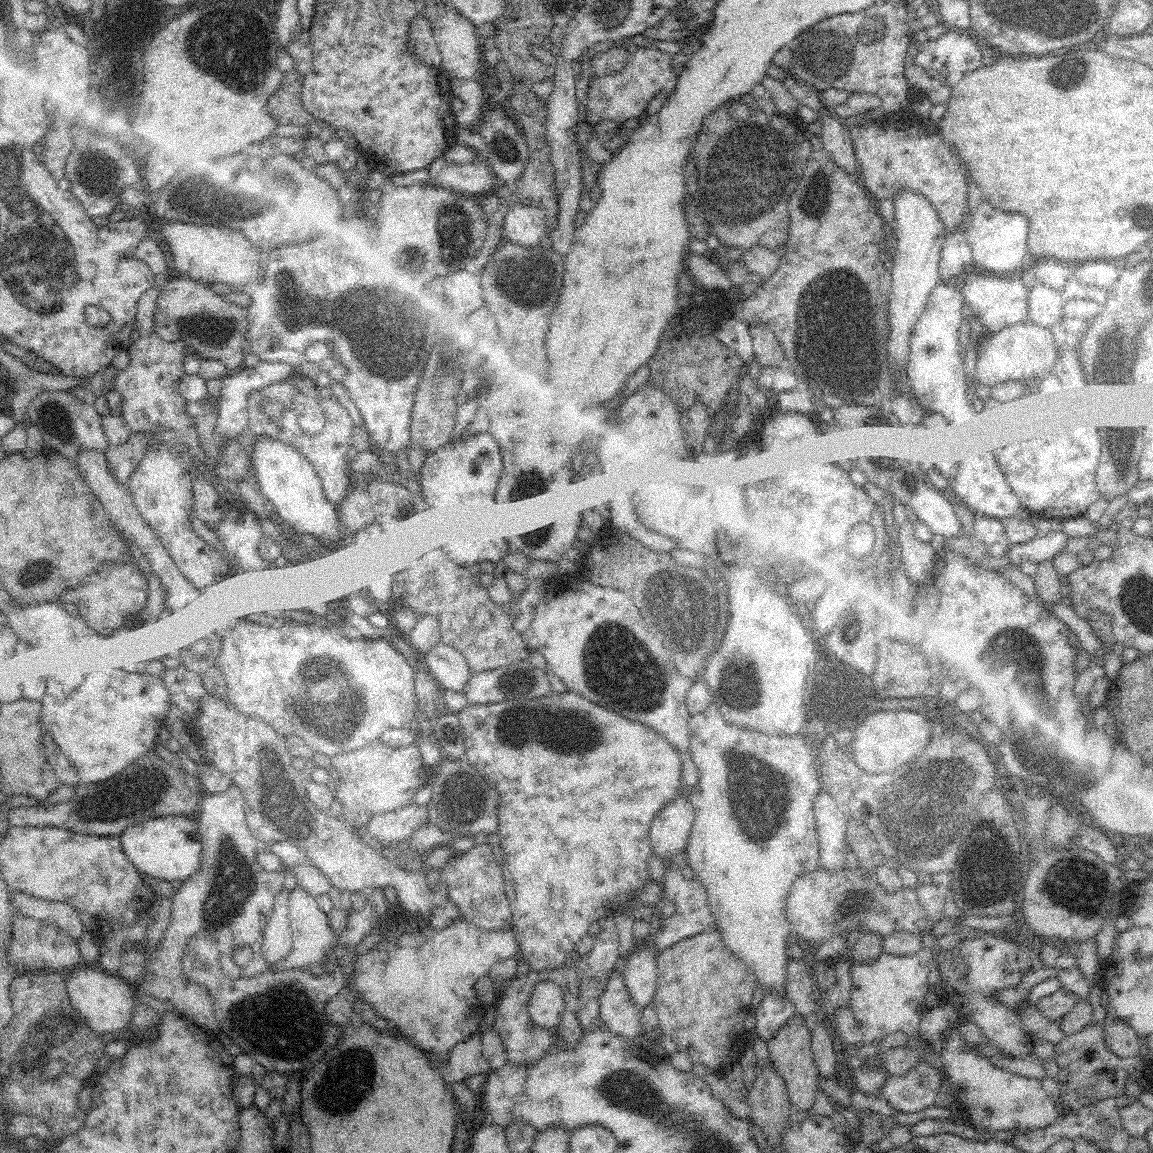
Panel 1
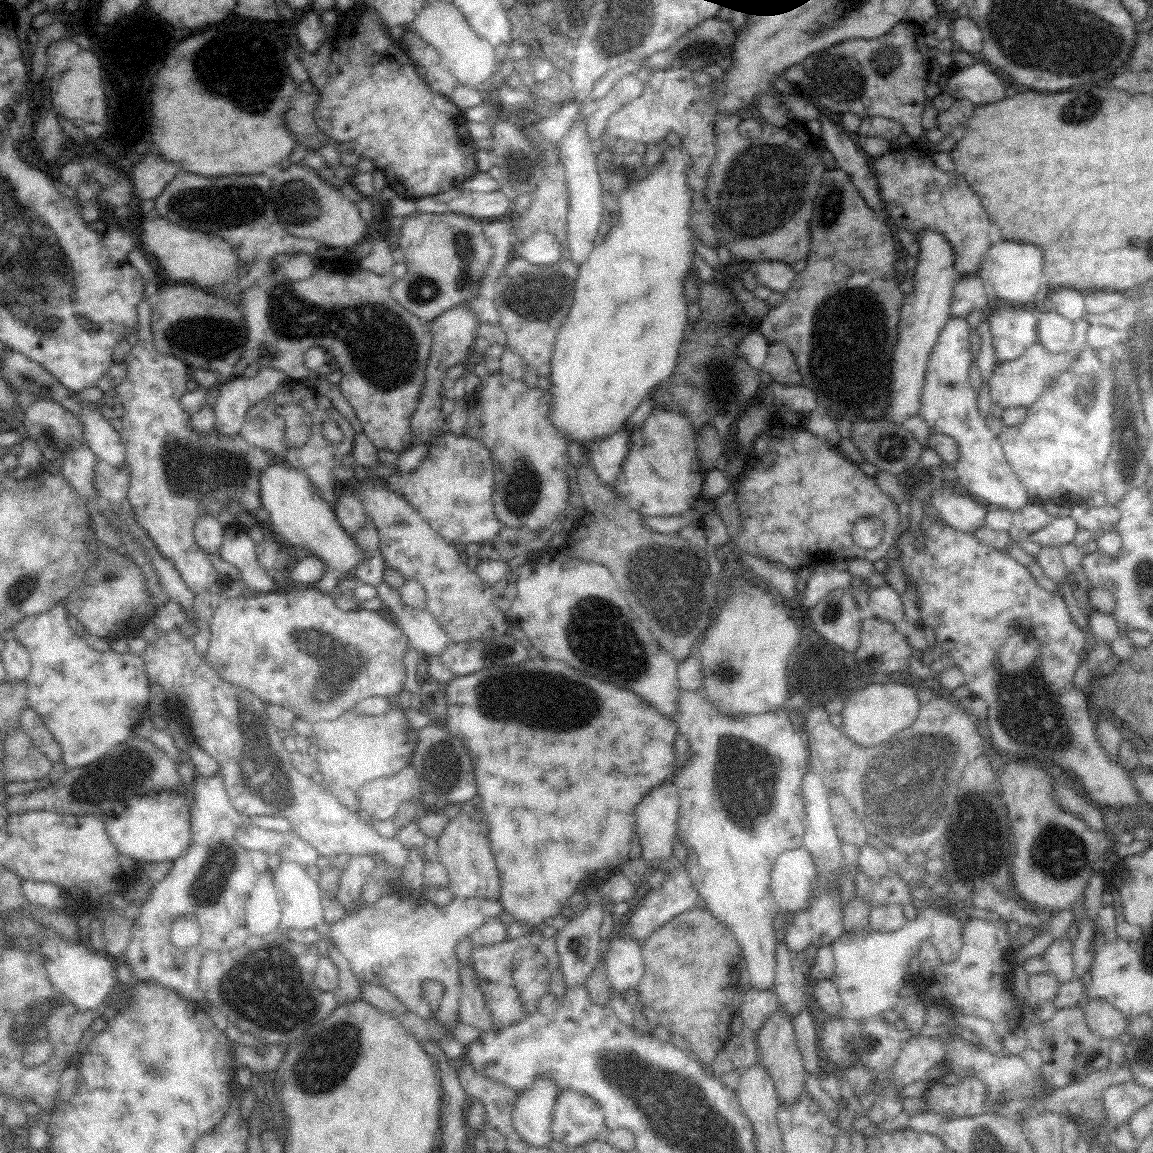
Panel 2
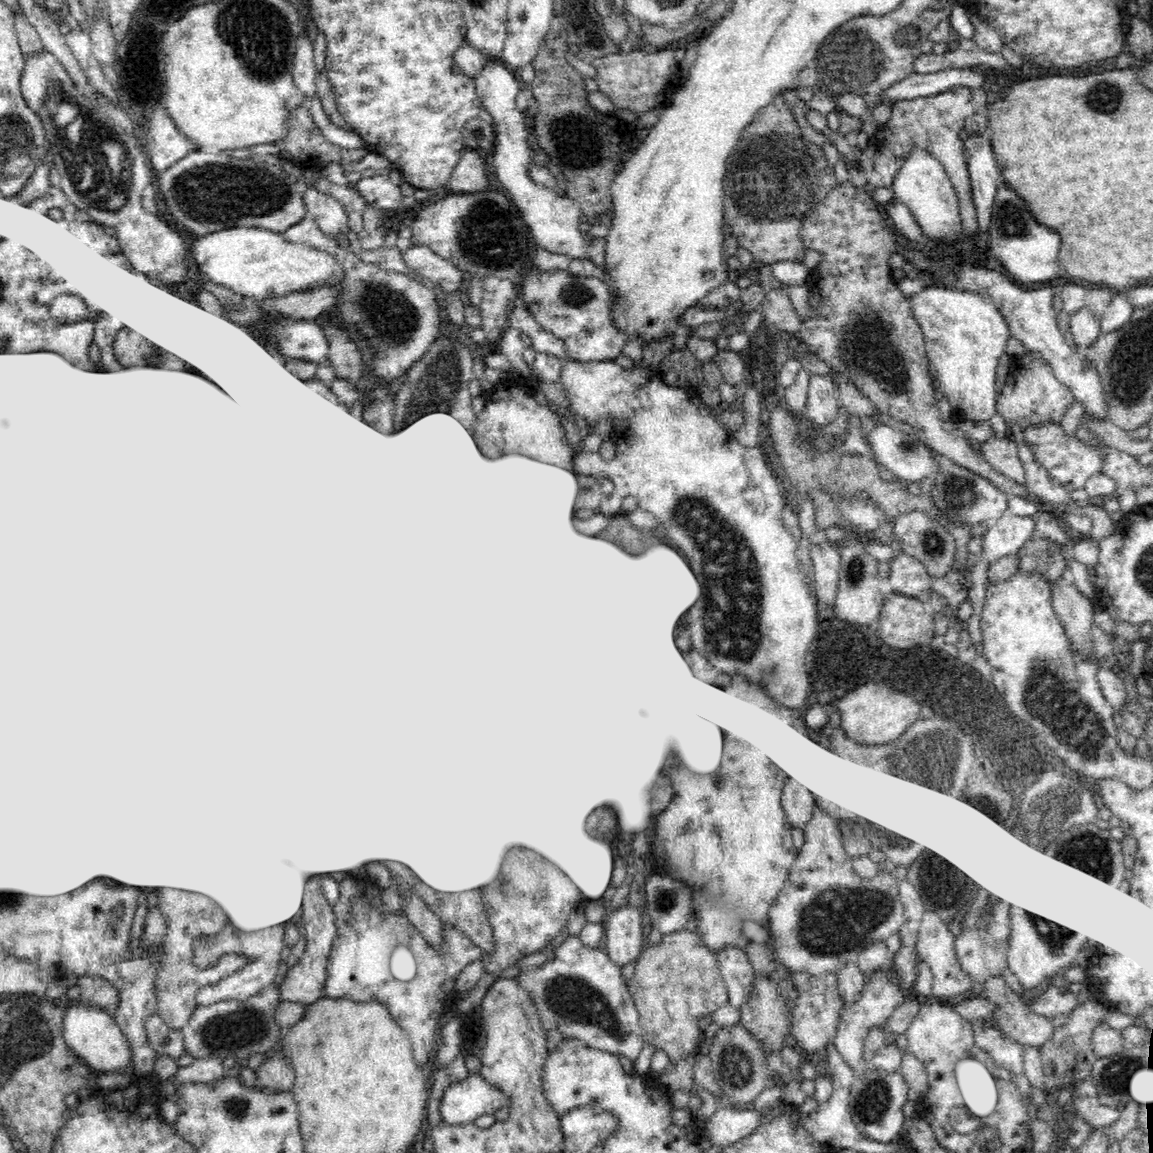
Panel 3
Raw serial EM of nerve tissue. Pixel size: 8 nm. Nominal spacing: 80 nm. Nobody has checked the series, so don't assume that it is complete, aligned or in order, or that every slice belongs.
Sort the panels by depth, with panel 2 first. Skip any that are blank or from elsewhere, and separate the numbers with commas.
2, 1, 3

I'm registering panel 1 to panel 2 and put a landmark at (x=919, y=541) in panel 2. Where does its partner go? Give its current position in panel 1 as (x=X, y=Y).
(x=912, y=551)

